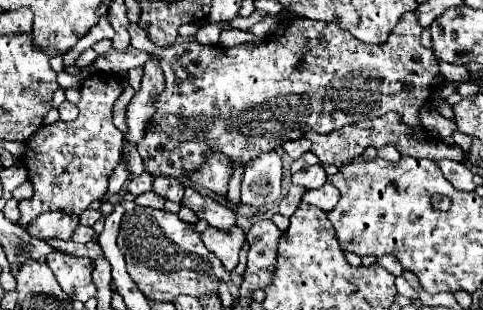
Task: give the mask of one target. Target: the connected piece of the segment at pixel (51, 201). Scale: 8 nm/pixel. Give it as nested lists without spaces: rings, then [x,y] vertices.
[[[91,74],[81,86],[77,120],[58,120],[51,126],[41,126],[27,142],[21,162],[27,170],[27,180],[33,184],[33,196],[19,202],[19,226],[27,228],[43,212],[81,214],[93,200],[107,192],[107,178],[121,160],[123,134],[113,126],[113,104],[121,94],[119,78],[113,74]]]

